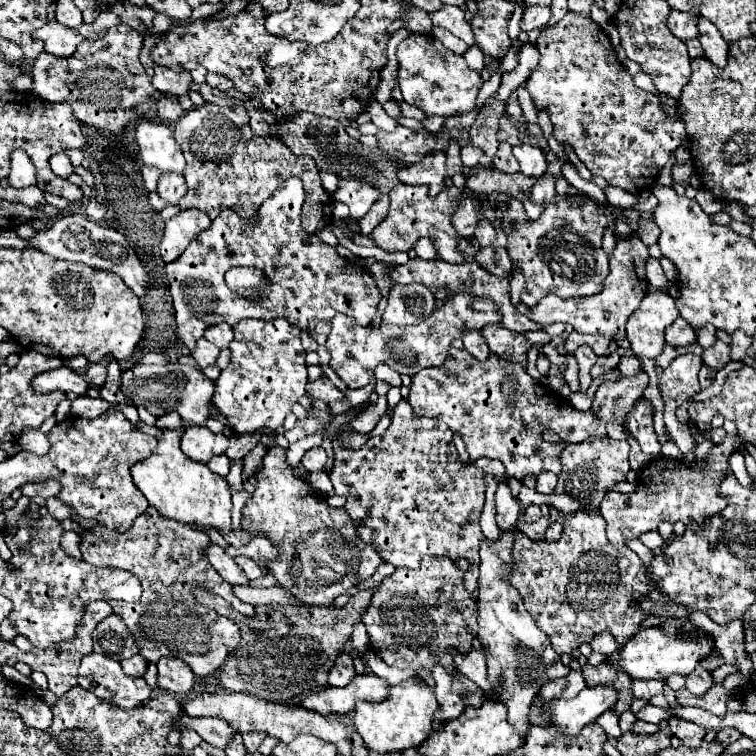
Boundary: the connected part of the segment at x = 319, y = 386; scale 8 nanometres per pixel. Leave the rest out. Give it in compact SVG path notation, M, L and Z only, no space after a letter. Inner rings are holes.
M320 377L316 379L314 383L306 383L308 385L308 395L314 397L314 399L320 399L324 403L330 403L330 401L336 401L336 399L344 399L344 393L338 391L328 377Z

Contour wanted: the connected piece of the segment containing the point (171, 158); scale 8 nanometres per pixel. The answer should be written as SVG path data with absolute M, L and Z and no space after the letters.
M140 119L136 123L136 141L140 147L140 157L146 165L154 165L160 171L184 171L184 155L180 145L174 139L174 133L168 125L164 123L156 123L156 121L148 121L148 119Z

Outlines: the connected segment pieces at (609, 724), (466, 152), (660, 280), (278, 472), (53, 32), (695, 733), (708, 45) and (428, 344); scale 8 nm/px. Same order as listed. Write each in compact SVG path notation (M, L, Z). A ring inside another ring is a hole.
M613 710L606 711L597 719L597 723L604 729L606 734L615 738L619 738L617 735L617 724L619 722L620 715Z
M472 146L461 147L460 156L463 166L468 169L475 169L478 166L478 162L483 155L483 151L480 148Z
M648 259L648 263L646 263L646 275L648 275L648 281L650 281L652 287L656 287L656 289L664 289L666 287L670 295L678 295L680 293L678 287L674 283L670 283L666 279L666 275L662 273L662 267L660 267L658 259Z
M280 445L270 447L264 455L262 469L256 473L256 489L242 509L240 529L230 531L224 539L234 547L242 547L256 535L266 535L278 549L278 555L264 565L264 571L272 573L280 587L306 605L332 605L340 593L366 581L382 563L374 547L360 543L346 509L328 507L326 497L312 489L308 481L296 479ZM310 571L314 581L310 581Z
M50 21L44 27L40 27L34 39L42 39L46 43L46 51L58 57L70 57L76 51L76 47L84 41L78 29L64 27L58 21Z
M678 717L668 719L668 727L670 727L672 735L678 737L682 741L682 745L688 745L688 747L698 747L702 743L702 739L704 739L704 733L706 733L696 723L684 721L684 719L678 719Z
M698 17L698 27L700 27L700 43L704 47L706 57L716 67L724 67L728 59L728 43L722 39L720 31L708 19Z
M464 291L462 295L456 293L452 299L448 299L440 309L436 309L428 319L424 319L418 325L400 327L381 323L378 328L373 329L370 326L358 325L348 315L336 315L332 319L332 331L326 341L326 347L332 355L330 367L346 383L348 389L366 387L374 377L376 365L380 363L396 369L400 375L412 377L426 367L440 367L448 355L452 341L460 337L460 331L464 331L464 327L484 327L488 323L502 323L496 303L484 297L476 299L468 291ZM446 333L450 335L450 339L446 339Z

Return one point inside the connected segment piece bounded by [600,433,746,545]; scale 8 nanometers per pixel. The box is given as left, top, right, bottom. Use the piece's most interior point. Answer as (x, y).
(668, 490)

